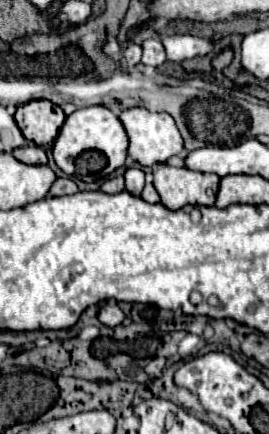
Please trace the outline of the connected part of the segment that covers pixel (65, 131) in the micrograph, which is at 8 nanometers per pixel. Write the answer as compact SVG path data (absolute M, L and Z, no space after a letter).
M88 106L88 108L80 108L74 114L70 114L64 122L64 126L60 128L60 134L52 146L52 154L54 154L54 162L58 164L58 168L68 174L74 180L82 180L84 184L94 184L94 182L104 182L114 170L118 170L120 166L124 166L126 156L128 156L128 134L120 122L120 118L108 110L106 106Z

